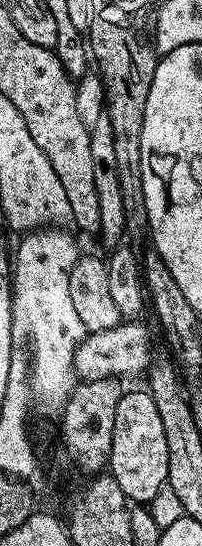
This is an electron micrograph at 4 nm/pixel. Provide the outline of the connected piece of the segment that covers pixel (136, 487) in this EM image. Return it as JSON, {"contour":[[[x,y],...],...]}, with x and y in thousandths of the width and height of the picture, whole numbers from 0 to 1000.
{"contour":[[[723,714],[693,718],[614,716],[579,736],[579,766],[559,766],[559,810],[540,837],[540,868],[599,890],[634,918],[688,927],[743,925],[777,897],[817,892],[837,868],[837,817],[817,811],[817,788],[797,780],[797,758],[777,758],[777,740],[757,736],[748,720]]]}

